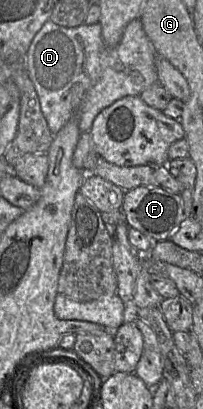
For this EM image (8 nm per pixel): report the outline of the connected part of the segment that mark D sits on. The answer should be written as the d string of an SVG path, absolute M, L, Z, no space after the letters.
M50 19L44 23L41 29L34 36L26 54L26 70L29 78L34 84L36 93L39 98L42 113L48 123L49 129L53 135L57 134L72 118L77 118L80 132L90 132L96 116L105 108L112 105L115 101L126 96L139 96L148 86L159 82L156 70L157 53L153 44L146 35L140 19L130 21L123 32L121 41L115 47L108 47L102 38L102 28L100 23L91 25L82 24L77 27L69 28L55 24Z

